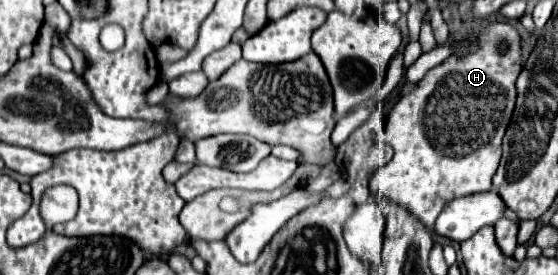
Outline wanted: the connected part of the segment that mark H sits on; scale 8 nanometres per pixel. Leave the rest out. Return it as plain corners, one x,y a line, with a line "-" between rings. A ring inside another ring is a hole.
491,22
485,24
481,32
475,38
469,38
467,42
475,50
463,56
453,54
439,66
431,68
409,94
403,94
395,102
395,106
387,114
385,130
377,136
379,142
391,144
395,154
389,164
381,166
371,174
371,192
377,196
389,196
393,202
411,210
411,214
415,214
415,218
425,222
425,226
429,228
437,220
437,214
443,210
443,206
453,198
487,192
493,188
491,180
501,160
501,140
515,110
515,80
523,70
521,38
517,28
507,22
-
499,40
507,40
507,44
511,46
507,54
497,52

